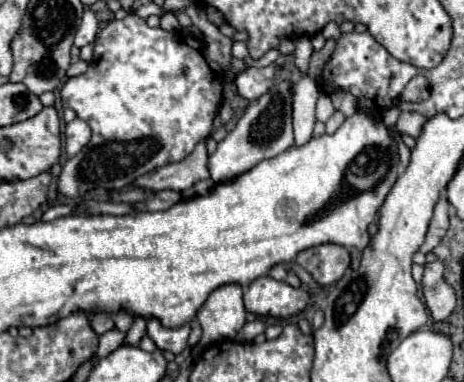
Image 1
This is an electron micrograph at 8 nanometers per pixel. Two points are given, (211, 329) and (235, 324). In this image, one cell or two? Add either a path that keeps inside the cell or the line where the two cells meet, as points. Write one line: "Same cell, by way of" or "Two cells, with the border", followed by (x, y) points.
Same cell, by way of (223, 320)

